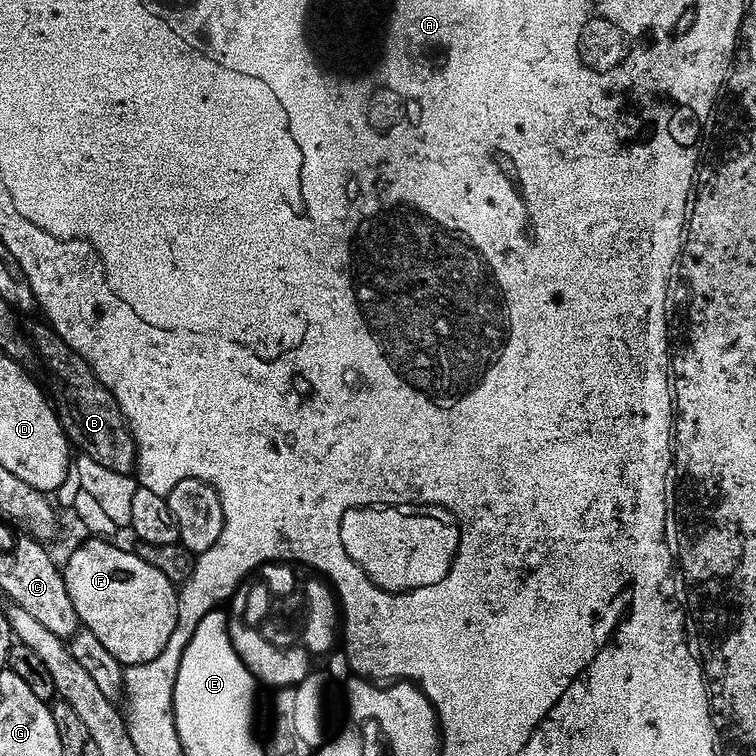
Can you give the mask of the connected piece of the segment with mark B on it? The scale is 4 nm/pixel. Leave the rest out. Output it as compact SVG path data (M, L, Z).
M37 318L29 324L27 321L26 328L30 333L35 355L38 360L40 356L44 363L50 400L64 432L68 435L69 445L77 453L94 458L94 462L106 466L106 470L114 470L118 474L131 473L136 467L136 443L114 394L110 394L110 390L102 386L88 363L74 350L70 350L70 346L66 346L66 342L62 342L62 338L47 327L43 319Z

